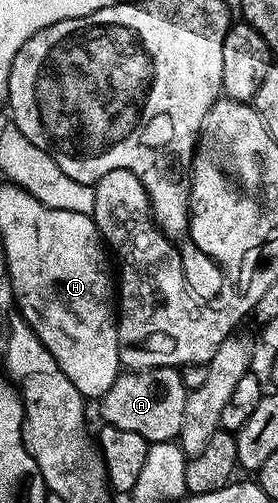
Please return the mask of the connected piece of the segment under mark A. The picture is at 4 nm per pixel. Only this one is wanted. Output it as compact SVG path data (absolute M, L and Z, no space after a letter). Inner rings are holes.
M157 367L151 371L123 370L112 389L102 395L101 422L107 427L140 433L140 437L144 437L149 444L174 441L180 433L180 421L184 421L187 394L182 372L177 367Z

